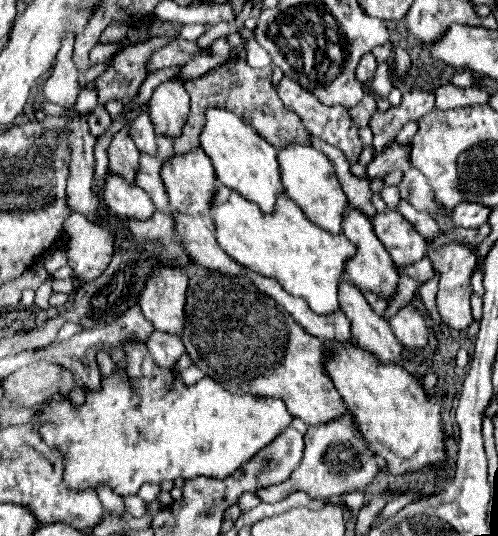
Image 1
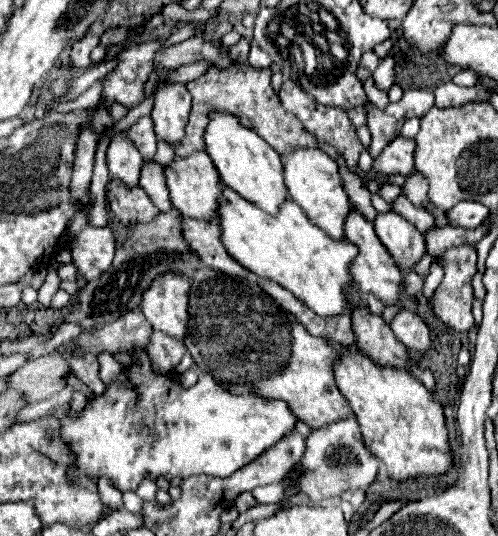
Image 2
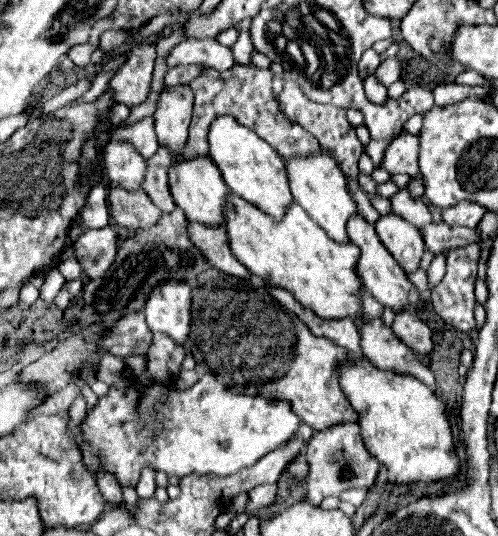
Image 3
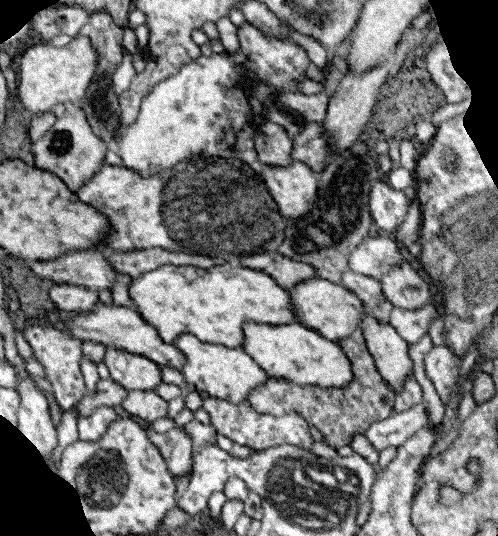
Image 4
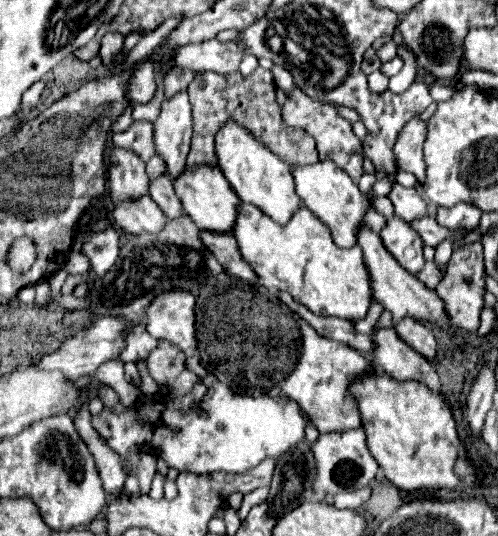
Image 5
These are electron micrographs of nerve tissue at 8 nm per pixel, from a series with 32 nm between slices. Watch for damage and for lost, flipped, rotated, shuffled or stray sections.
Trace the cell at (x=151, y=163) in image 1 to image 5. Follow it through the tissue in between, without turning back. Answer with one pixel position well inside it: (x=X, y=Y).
(x=162, y=190)

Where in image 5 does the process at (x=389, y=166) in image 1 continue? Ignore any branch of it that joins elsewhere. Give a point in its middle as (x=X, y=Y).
(x=409, y=151)

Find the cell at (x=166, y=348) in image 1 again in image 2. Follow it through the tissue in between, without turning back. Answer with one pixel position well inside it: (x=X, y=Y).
(x=165, y=351)

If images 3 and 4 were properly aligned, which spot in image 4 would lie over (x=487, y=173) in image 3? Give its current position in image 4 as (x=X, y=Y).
(x=95, y=473)

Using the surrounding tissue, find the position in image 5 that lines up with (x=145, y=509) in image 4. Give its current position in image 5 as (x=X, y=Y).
(x=463, y=116)

